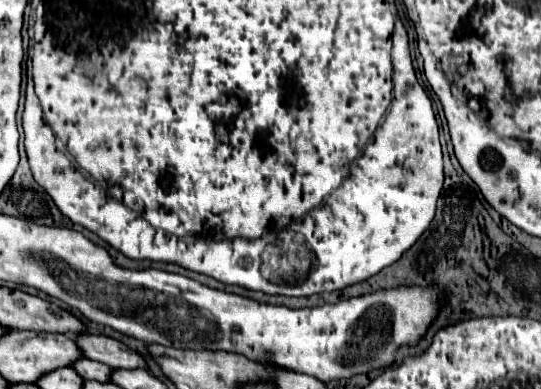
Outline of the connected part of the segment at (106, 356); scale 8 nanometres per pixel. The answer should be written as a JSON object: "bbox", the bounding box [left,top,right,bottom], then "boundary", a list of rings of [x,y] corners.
{"bbox":[73,332,145,368],"boundary":[[[79,332],[73,340],[83,356],[107,364],[109,368],[145,368],[143,358],[119,340],[91,332]]]}

